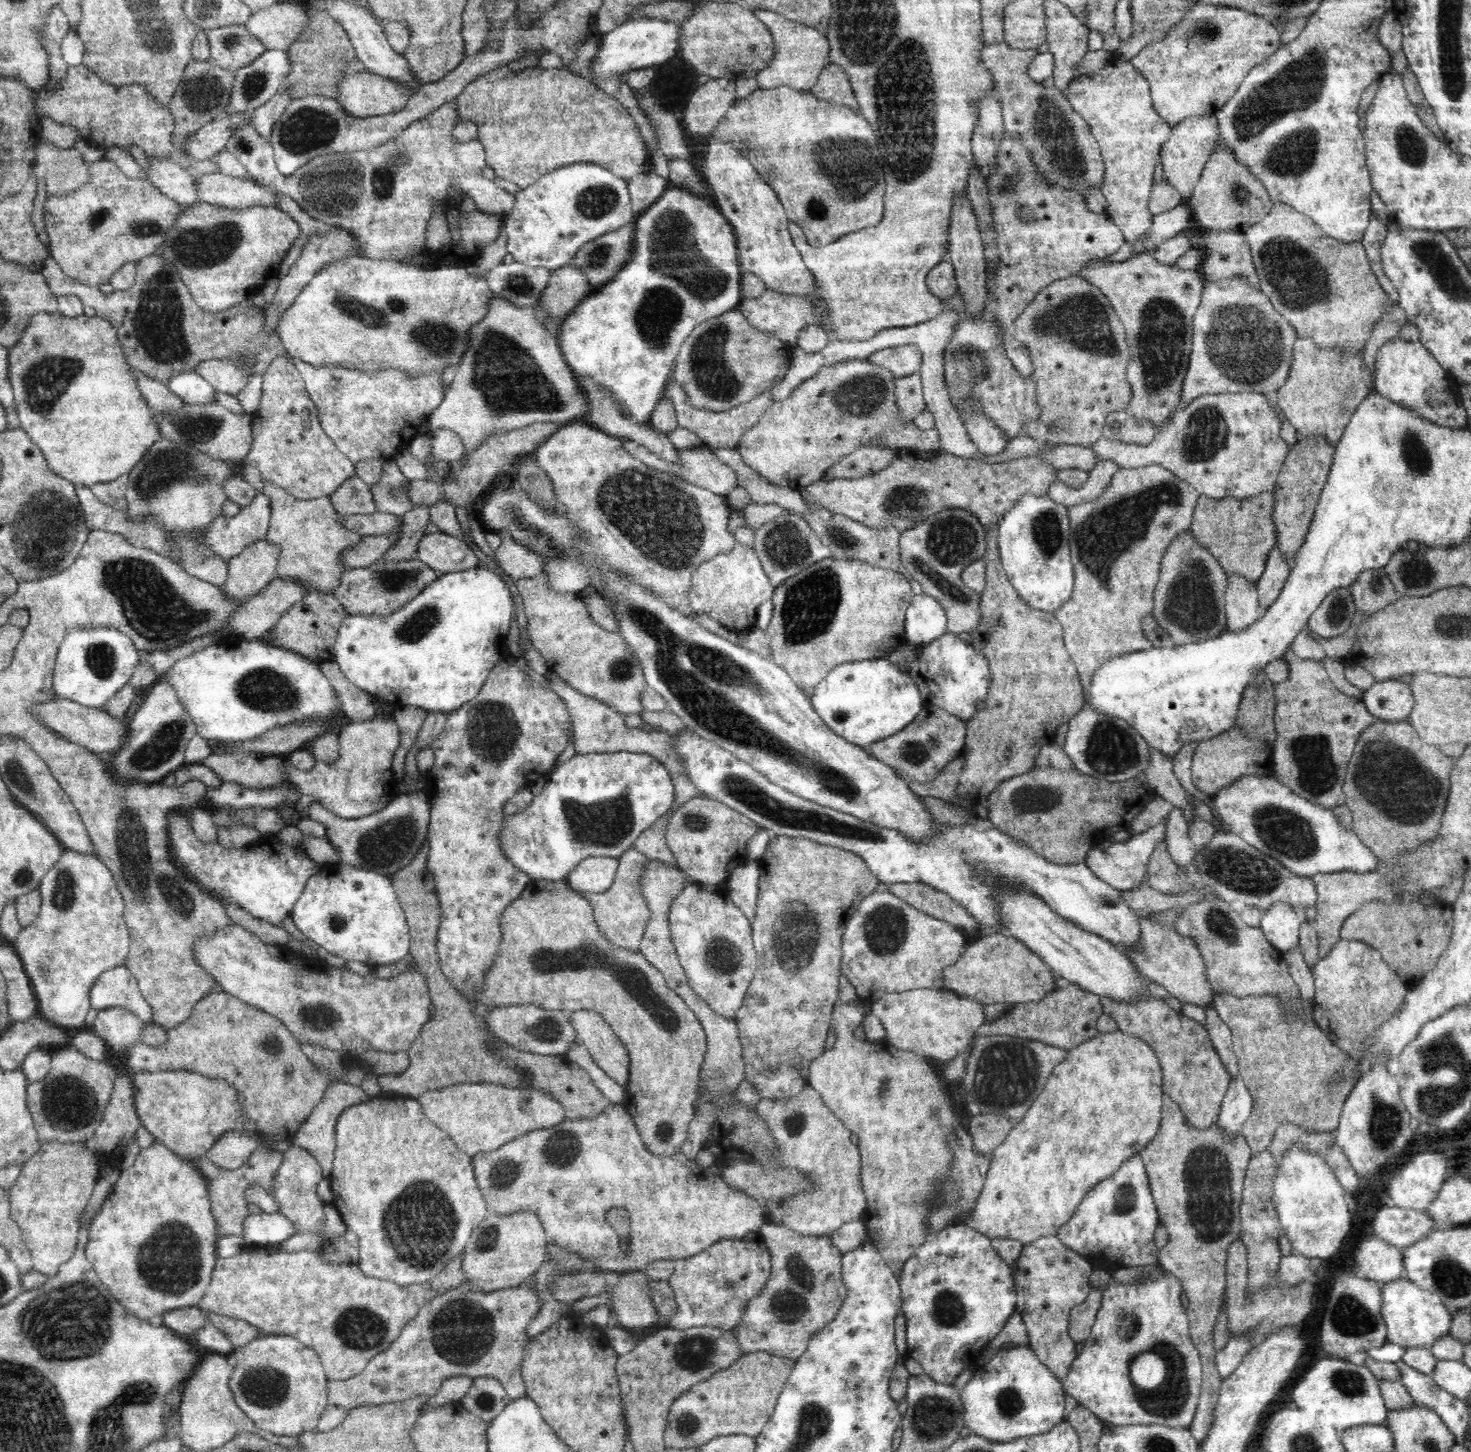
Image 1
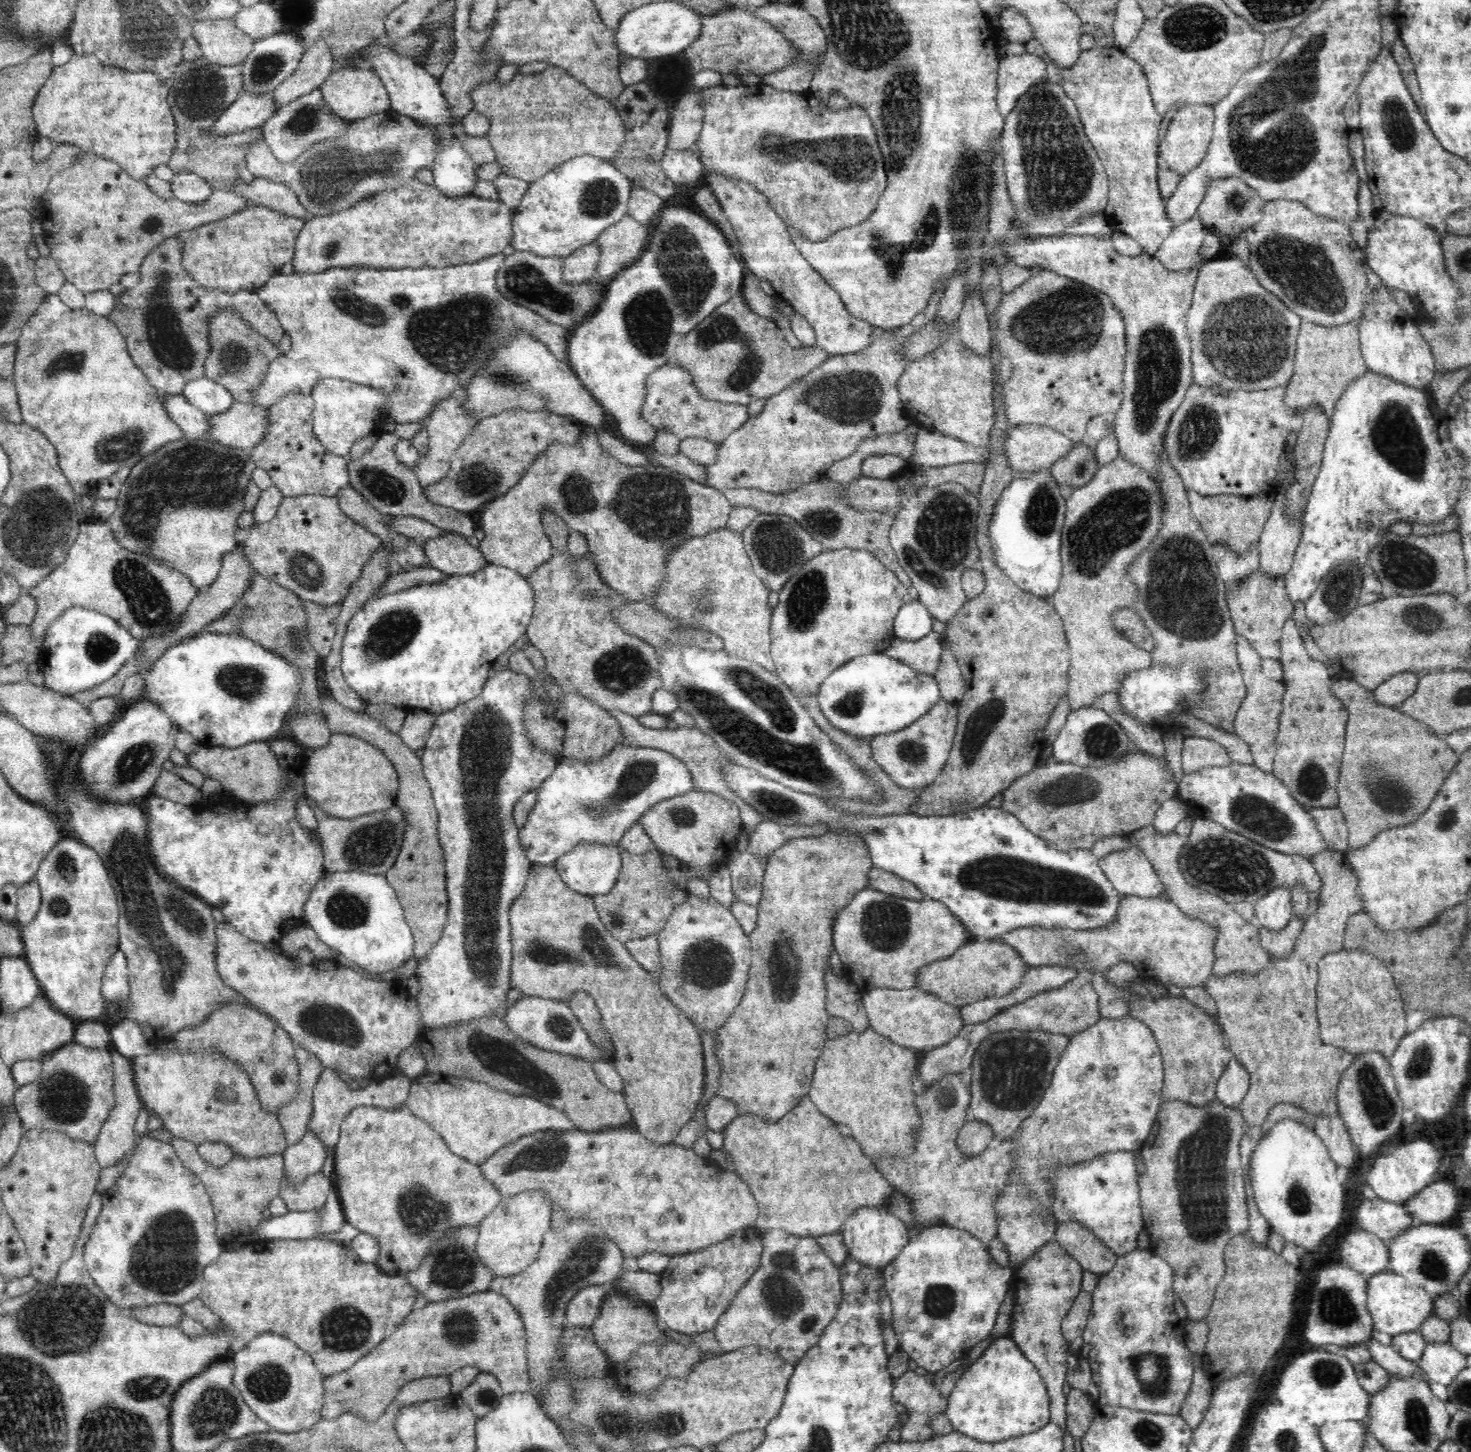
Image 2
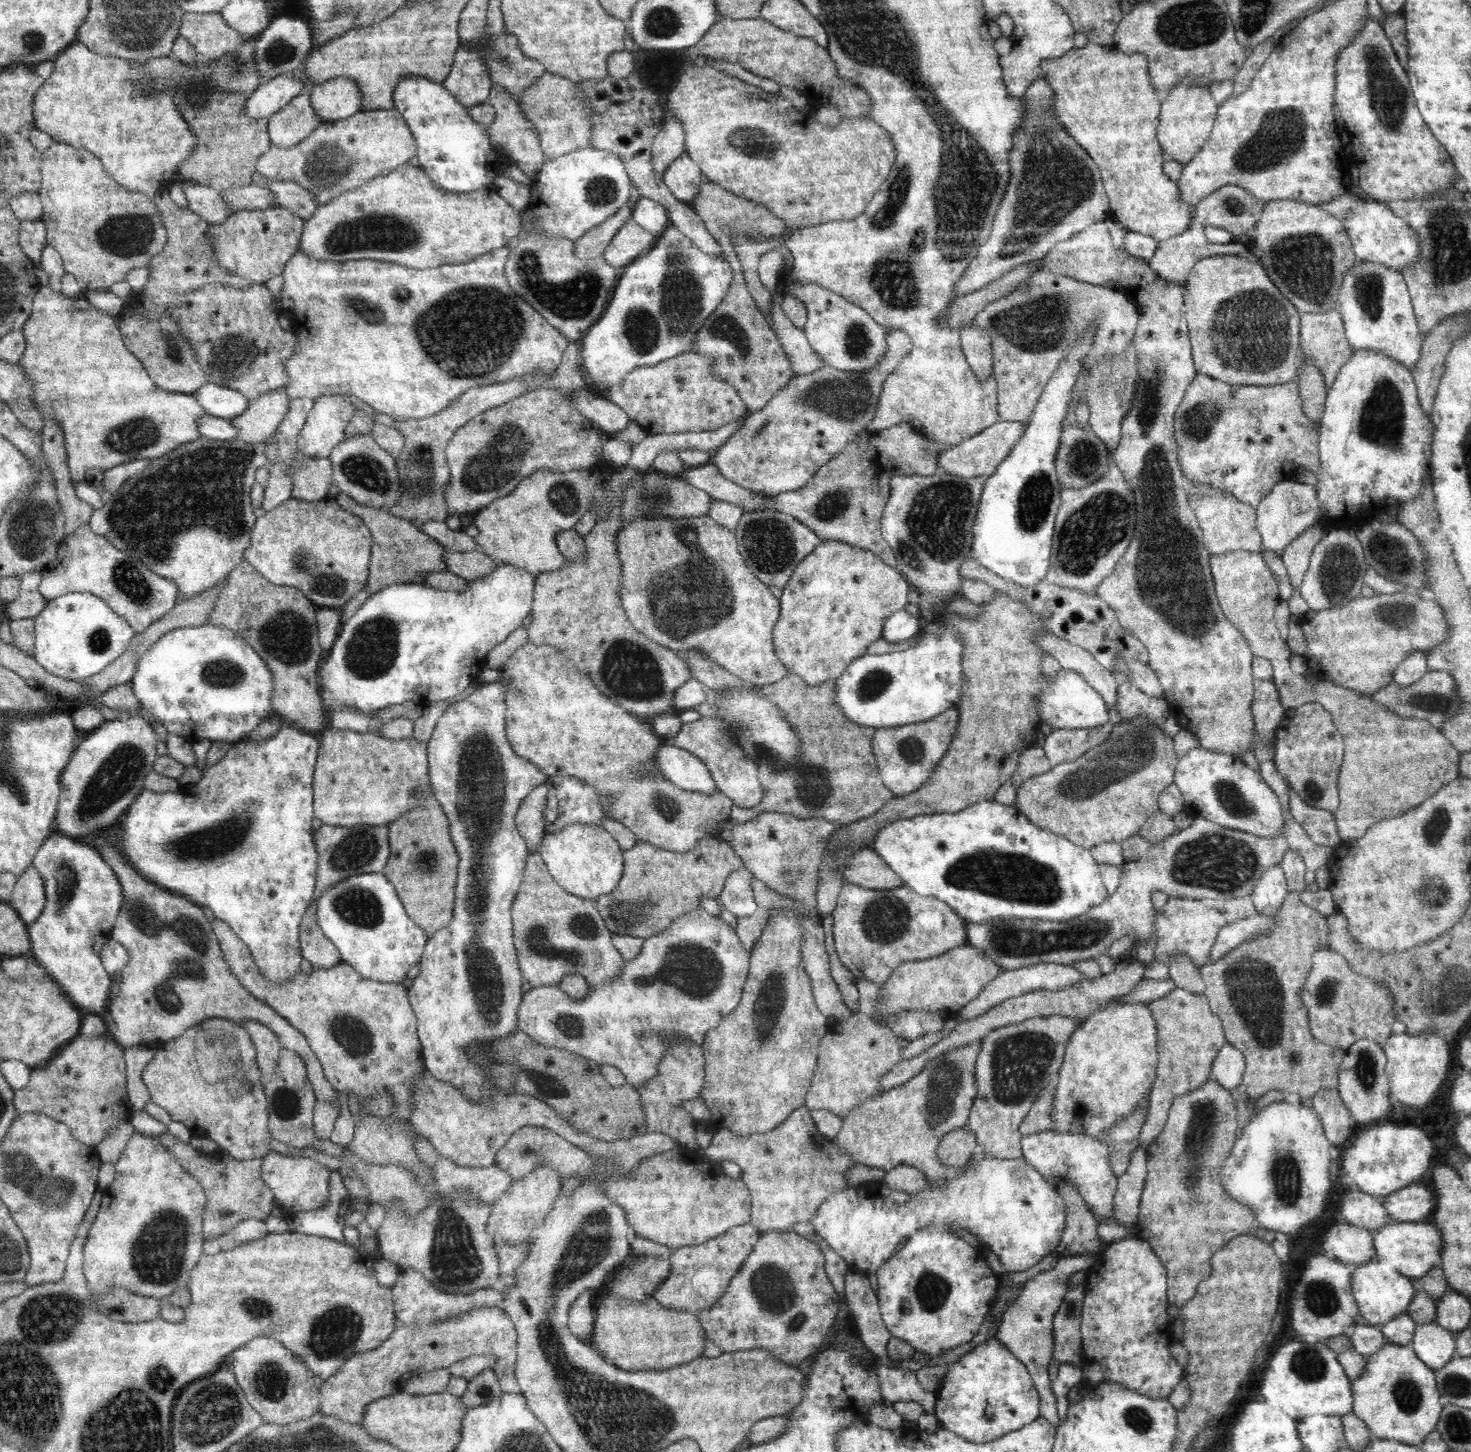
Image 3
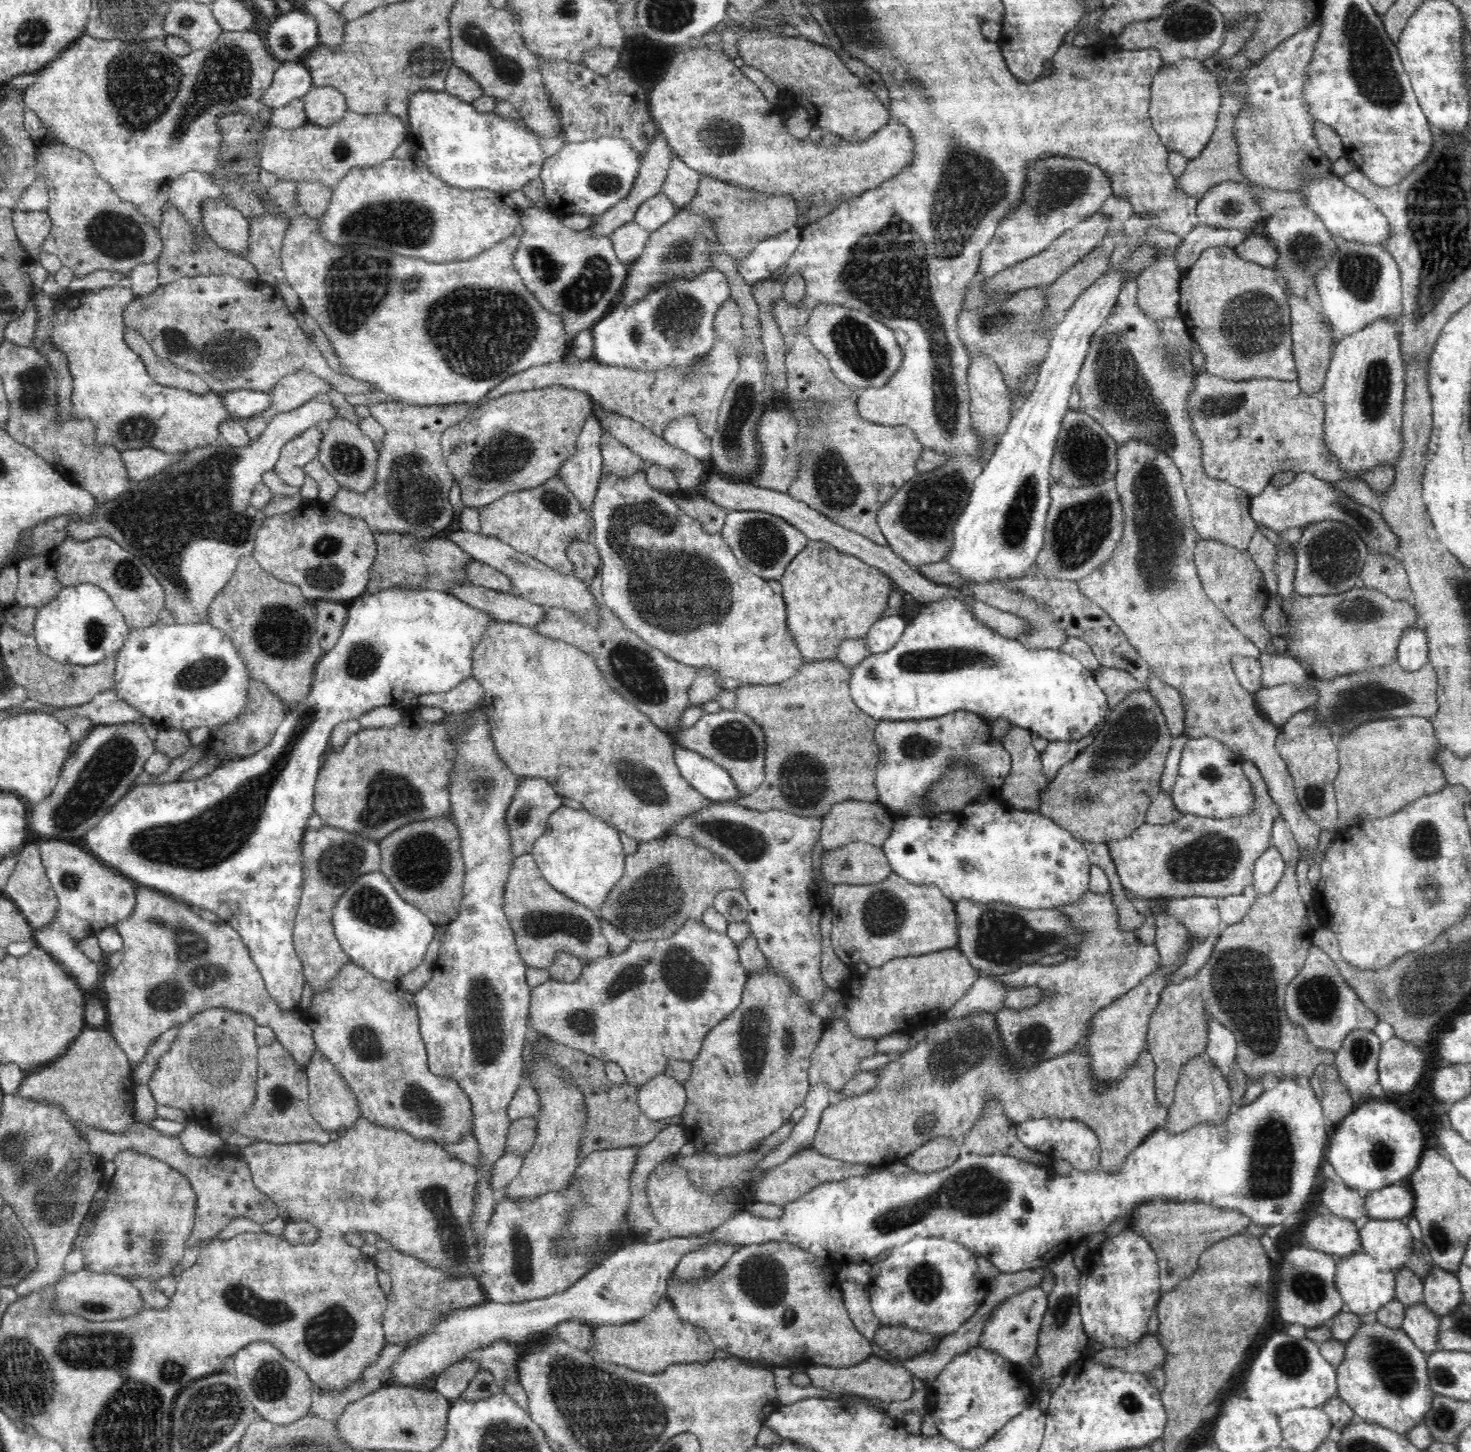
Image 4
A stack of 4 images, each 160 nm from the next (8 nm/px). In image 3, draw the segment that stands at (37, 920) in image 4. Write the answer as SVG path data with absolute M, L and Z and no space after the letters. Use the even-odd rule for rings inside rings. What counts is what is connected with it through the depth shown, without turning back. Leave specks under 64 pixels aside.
M34 865L26 868L16 880L10 904L16 909L20 918L29 925L43 913L46 899L46 886L38 869Z

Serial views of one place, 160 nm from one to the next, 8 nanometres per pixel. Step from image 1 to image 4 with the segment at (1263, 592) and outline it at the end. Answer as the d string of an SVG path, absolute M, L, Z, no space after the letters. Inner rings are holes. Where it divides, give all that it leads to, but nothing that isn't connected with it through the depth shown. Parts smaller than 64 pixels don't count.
M1296 472L1295 479L1282 487L1268 485L1260 494L1250 499L1251 517L1258 528L1264 526L1274 532L1286 532L1288 528L1304 529L1312 522L1335 520L1352 527L1364 541L1368 552L1372 554L1389 554L1402 561L1400 539L1390 530L1384 517L1369 506L1354 502L1345 492L1337 490L1331 482L1320 480L1309 472Z

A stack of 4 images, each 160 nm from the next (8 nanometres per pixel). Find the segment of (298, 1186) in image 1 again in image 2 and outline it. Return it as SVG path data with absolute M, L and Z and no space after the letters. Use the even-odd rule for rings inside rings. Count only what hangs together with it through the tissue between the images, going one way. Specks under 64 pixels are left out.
M309 1128L300 1142L288 1145L283 1153L284 1180L287 1178L293 1186L300 1186L308 1176L322 1172L326 1151L325 1144Z

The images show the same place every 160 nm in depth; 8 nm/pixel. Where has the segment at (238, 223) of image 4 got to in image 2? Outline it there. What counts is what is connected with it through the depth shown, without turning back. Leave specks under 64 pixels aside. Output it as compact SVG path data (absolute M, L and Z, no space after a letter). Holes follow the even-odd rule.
M178 172L169 183L174 197L181 202L200 204L214 192L206 179L190 172Z

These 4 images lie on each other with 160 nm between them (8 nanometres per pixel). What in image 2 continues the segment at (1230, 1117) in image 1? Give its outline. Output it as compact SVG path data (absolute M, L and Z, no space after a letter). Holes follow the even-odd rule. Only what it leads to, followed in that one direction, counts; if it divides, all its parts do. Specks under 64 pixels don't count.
M1232 1056L1230 1062L1226 1064L1222 1076L1218 1078L1216 1097L1222 1105L1240 1109L1247 1096L1249 1086L1248 1071Z

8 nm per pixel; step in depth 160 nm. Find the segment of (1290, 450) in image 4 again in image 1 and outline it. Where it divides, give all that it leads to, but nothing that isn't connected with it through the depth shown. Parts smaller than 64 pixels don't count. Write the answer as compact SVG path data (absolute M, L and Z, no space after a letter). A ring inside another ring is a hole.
M1222 393L1204 394L1194 398L1193 402L1180 413L1172 413L1170 424L1154 436L1146 446L1126 444L1117 440L1096 440L1091 449L1099 458L1115 462L1119 468L1140 468L1140 466L1158 464L1171 470L1178 478L1191 484L1201 495L1210 498L1254 498L1262 492L1273 492L1283 462L1287 457L1288 443L1281 437L1280 416L1271 402L1273 396L1258 393Z

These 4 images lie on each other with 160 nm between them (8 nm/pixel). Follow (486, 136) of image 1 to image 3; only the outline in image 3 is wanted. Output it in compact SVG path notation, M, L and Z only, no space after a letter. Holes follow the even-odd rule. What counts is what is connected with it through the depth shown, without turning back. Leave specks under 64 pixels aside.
M544 72L519 96L519 107L534 125L541 141L542 153L553 160L579 149L593 147L592 105L582 102L582 89L578 83L563 76Z

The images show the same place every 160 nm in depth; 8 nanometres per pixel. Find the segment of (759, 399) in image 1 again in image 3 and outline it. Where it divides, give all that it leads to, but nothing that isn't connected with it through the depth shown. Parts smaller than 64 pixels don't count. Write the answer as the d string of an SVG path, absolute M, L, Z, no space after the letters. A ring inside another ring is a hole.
M692 352L652 366L638 367L618 386L596 392L616 404L647 434L699 433L718 430L744 414L747 407L731 384L713 372L713 358Z

